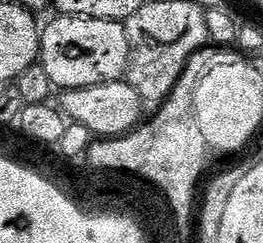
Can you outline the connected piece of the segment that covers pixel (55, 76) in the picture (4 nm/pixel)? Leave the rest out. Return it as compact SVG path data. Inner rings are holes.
M56 16L56 21L41 29L41 64L49 71L49 79L60 90L93 87L99 83L120 80L131 60L127 30L118 21L92 17Z

